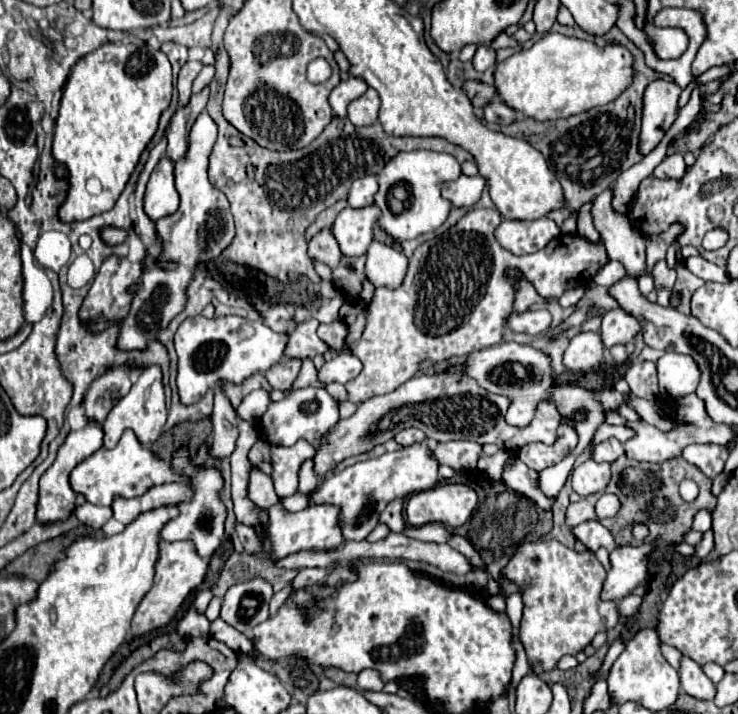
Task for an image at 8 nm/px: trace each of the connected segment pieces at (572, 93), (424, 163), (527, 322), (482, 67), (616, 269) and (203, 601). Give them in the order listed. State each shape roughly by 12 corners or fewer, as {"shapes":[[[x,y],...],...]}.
{"shapes":[[[545,34],[495,68],[515,112],[557,120],[613,102],[627,48]],[[397,154],[379,172],[377,224],[397,242],[439,228],[451,154]],[[549,310],[511,314],[507,328],[531,336],[551,326]],[[479,46],[473,58],[475,70],[495,66],[497,56],[491,46]],[[609,260],[595,274],[595,284],[611,286],[627,274],[623,264]],[[201,590],[193,602],[195,610],[203,614],[209,600],[211,590]]]}

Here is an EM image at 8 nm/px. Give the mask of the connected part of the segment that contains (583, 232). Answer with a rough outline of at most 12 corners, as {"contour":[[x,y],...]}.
{"contour":[[591,202],[579,210],[577,232],[589,242],[599,240],[591,222]]}

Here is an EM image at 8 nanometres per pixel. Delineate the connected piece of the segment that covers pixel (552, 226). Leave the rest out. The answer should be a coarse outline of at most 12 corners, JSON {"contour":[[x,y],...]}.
{"contour":[[549,218],[503,220],[497,242],[511,254],[537,252],[561,234]]}

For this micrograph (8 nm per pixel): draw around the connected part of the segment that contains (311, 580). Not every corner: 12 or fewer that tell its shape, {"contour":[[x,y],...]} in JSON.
{"contour":[[301,568],[291,582],[293,592],[321,584],[323,568]]}

